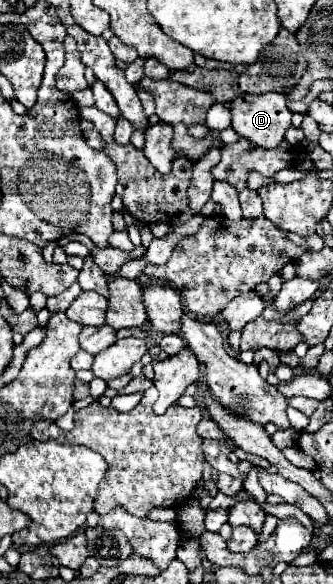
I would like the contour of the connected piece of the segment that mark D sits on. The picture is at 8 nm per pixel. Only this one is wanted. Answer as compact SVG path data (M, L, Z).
M266 92L266 94L242 94L230 102L232 112L232 128L246 140L262 148L274 148L284 140L286 130L292 126L290 118L292 112L286 106L286 96L280 92Z

